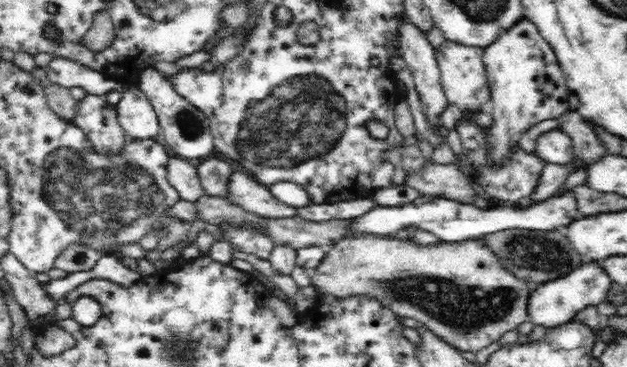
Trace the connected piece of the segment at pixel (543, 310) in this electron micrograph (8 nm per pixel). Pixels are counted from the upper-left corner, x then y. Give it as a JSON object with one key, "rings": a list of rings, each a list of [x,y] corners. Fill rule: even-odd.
{"rings":[[[586,260],[581,267],[565,277],[539,283],[527,296],[527,319],[533,326],[545,327],[547,330],[572,321],[575,313],[586,306],[596,305],[603,308],[611,282],[609,276],[601,270],[599,263]]]}

